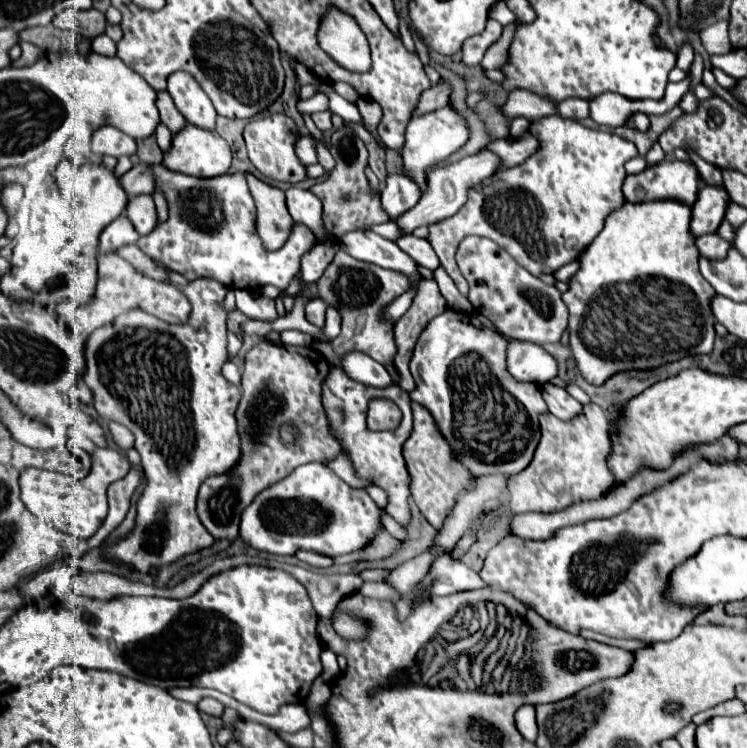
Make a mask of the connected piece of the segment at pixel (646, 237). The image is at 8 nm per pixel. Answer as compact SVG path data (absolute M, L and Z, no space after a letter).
M653 200L653 202L641 202L641 204L631 204L625 202L617 212L609 214L605 220L605 228L599 232L599 236L589 244L589 248L579 256L581 258L581 268L579 272L571 278L569 290L563 294L563 302L569 308L569 330L571 330L571 340L569 346L575 354L579 372L589 384L603 384L613 372L621 370L649 370L657 368L661 364L669 364L675 360L681 360L691 354L709 354L713 350L715 342L715 330L713 330L713 314L709 312L709 296L713 296L713 288L709 288L709 282L697 272L697 260L699 260L699 250L695 246L695 236L691 232L691 206L683 204L679 200Z

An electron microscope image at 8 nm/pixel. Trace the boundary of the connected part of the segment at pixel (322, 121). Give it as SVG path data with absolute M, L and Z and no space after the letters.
M331 110L313 114L311 118L313 118L313 122L315 122L315 126L317 126L319 130L323 130L323 132L325 132L325 130L331 130Z

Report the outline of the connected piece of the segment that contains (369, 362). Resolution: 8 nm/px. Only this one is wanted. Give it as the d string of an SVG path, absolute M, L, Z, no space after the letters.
M347 352L341 358L341 368L345 370L345 374L351 380L361 382L361 384L367 384L367 386L385 388L385 386L393 384L391 376L383 368L383 364L375 362L371 356L367 356L363 352Z

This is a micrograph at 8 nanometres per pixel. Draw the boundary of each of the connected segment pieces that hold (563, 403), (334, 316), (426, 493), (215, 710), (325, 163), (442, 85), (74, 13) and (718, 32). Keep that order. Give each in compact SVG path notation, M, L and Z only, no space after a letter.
M543 384L541 396L549 412L559 420L571 420L573 416L577 416L577 412L581 412L581 404L575 398L571 398L563 388L557 388L553 384Z
M329 306L327 308L327 322L323 326L323 334L333 340L339 334L339 330L341 330L341 314L339 314L337 308Z
M413 402L413 418L415 418L413 434L409 436L409 440L405 442L405 448L403 448L409 474L413 476L411 494L415 498L415 504L423 512L423 516L431 522L431 526L441 530L445 518L449 516L451 508L455 506L457 494L461 490L471 488L475 482L475 476L453 456L449 442L445 440L445 436L441 434L441 430L435 424L431 412L425 406Z
M213 698L201 700L201 704L199 704L197 708L199 708L201 712L205 712L205 714L209 714L209 716L217 716L217 718L221 718L221 714L223 714L223 710L225 710L225 706L223 706L221 702L213 700Z
M319 144L319 146L317 146L317 150L319 150L319 164L321 164L327 172L331 172L331 170L335 168L335 160L333 160L331 152L329 152L323 144Z
M439 80L435 86L431 86L429 90L425 90L421 94L417 112L435 112L437 108L443 108L445 104L449 104L449 96L451 96L451 86L445 80Z
M67 8L65 12L61 12L53 18L53 26L61 28L61 30L71 30L75 34L81 34L81 36L93 40L95 36L105 32L107 20L105 20L105 14L95 8L89 8L89 10Z
M729 18L719 20L717 24L705 28L701 32L701 40L703 46L709 54L725 54L731 50L731 42L729 41Z

